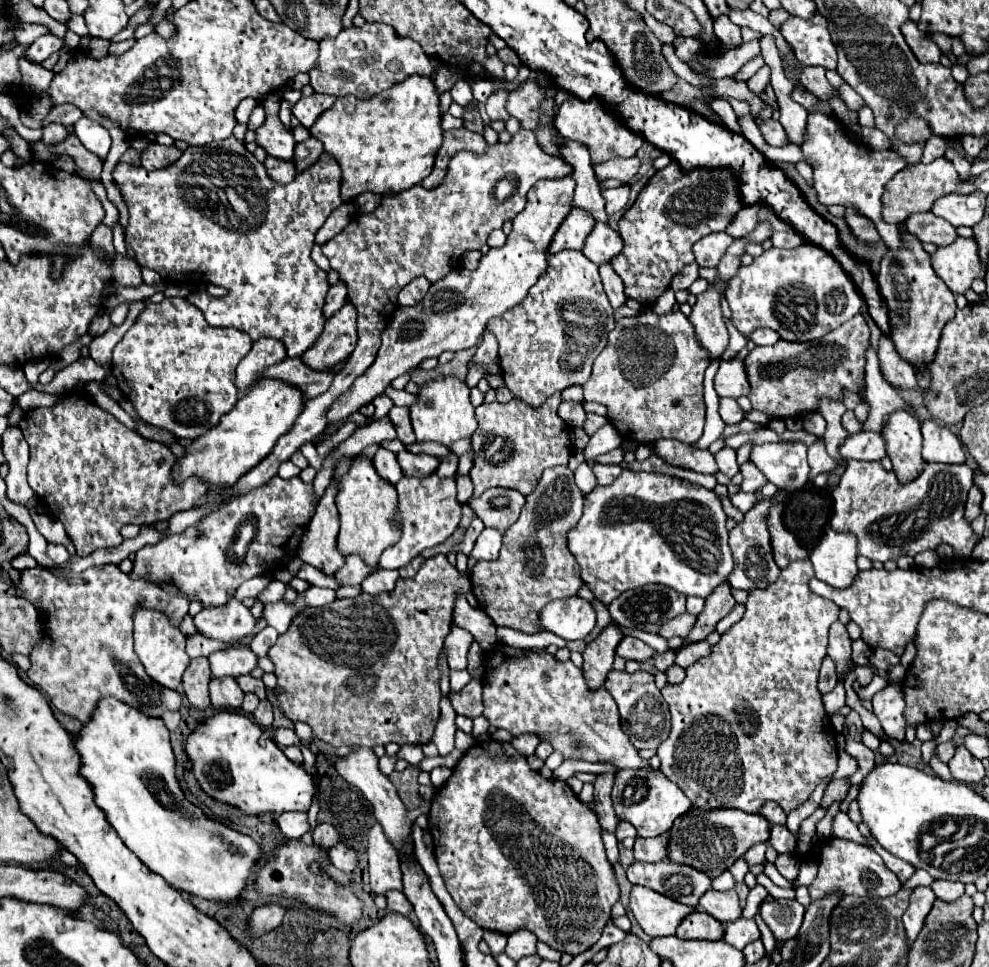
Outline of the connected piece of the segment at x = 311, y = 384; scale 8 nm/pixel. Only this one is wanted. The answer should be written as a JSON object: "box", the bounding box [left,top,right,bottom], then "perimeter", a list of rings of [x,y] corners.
{"box":[258,357,344,401],"perimeter":[[[286,357],[282,363],[262,369],[258,379],[280,379],[280,381],[296,387],[302,393],[304,401],[308,401],[308,399],[322,395],[330,387],[336,371],[342,367],[344,367],[344,363],[336,365],[334,371],[310,371],[300,359]]]}

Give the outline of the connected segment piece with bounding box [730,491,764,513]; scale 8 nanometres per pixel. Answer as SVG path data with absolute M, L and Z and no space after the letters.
M756 491L756 493L736 493L736 495L730 495L730 499L732 499L732 503L742 511L742 513L746 513L746 511L750 511L758 501L762 501L764 497Z

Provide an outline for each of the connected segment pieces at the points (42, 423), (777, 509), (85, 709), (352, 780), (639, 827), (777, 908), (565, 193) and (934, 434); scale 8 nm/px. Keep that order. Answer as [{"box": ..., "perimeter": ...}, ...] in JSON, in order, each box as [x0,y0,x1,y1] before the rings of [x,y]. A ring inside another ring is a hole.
[{"box":[18,391,208,557],"perimeter":[[[72,391],[48,409],[32,409],[30,413],[24,413],[18,427],[30,445],[28,485],[38,495],[38,501],[48,515],[64,523],[78,557],[86,557],[102,547],[118,547],[122,543],[120,529],[124,525],[150,525],[160,519],[170,519],[178,511],[190,509],[208,489],[208,485],[196,477],[182,485],[174,483],[172,467],[176,457],[166,445],[144,439],[136,431],[124,427],[108,411],[98,411],[98,405],[78,391]]]},{"box":[768,489,808,569],"perimeter":[[[778,489],[774,493],[774,499],[772,499],[772,505],[770,505],[770,511],[768,511],[770,543],[772,543],[772,551],[774,551],[774,561],[778,563],[780,569],[784,569],[794,559],[806,559],[808,557],[806,549],[800,547],[800,543],[796,541],[796,537],[783,524],[783,491],[784,489]]]},{"box":[16,565,189,723],"perimeter":[[[118,565],[92,567],[82,573],[70,573],[70,571],[54,573],[44,567],[26,569],[20,573],[20,587],[16,589],[16,595],[30,601],[44,615],[44,633],[30,653],[32,667],[28,669],[28,677],[36,687],[40,687],[48,695],[50,703],[58,711],[86,723],[92,715],[92,707],[102,697],[116,697],[148,715],[162,715],[166,709],[172,711],[182,705],[182,697],[178,691],[158,687],[154,681],[146,677],[146,673],[138,673],[132,617],[136,613],[136,607],[154,609],[162,611],[170,619],[170,623],[178,627],[189,610],[187,599],[168,595],[160,587],[154,587],[154,583],[146,583],[142,579],[130,579],[130,575],[122,573]]]},{"box":[338,747,431,857],"perimeter":[[[358,747],[352,755],[348,757],[342,757],[342,763],[338,763],[338,773],[354,787],[358,787],[362,791],[362,795],[372,803],[374,807],[374,817],[378,819],[378,823],[382,825],[382,831],[386,835],[386,839],[392,843],[392,847],[396,849],[396,853],[402,857],[402,855],[408,855],[412,857],[414,855],[414,843],[412,843],[412,837],[410,837],[410,827],[412,823],[416,821],[417,817],[421,814],[428,814],[430,811],[431,803],[424,802],[417,809],[408,811],[402,803],[402,799],[398,797],[394,785],[390,783],[390,779],[386,775],[380,773],[378,769],[378,757],[368,749],[368,747]]]},{"box":[610,769,692,839],"perimeter":[[[634,769],[618,771],[610,797],[612,797],[612,805],[614,805],[614,813],[616,813],[618,821],[632,823],[638,837],[644,837],[644,839],[658,837],[658,835],[670,831],[674,821],[692,807],[690,799],[686,799],[686,795],[682,795],[682,791],[674,783],[670,783],[662,775],[660,769],[654,769],[652,773],[634,771]],[[642,787],[644,787],[644,793],[640,793]]]},{"box":[760,899,804,941],"perimeter":[[[772,899],[762,903],[760,917],[774,933],[776,941],[788,941],[798,933],[798,927],[802,925],[804,907],[798,901],[786,901],[786,899]]]},{"box":[326,175,574,423],"perimeter":[[[566,175],[562,179],[538,181],[528,193],[528,205],[512,219],[512,233],[506,245],[500,249],[490,249],[476,271],[454,269],[446,279],[430,285],[426,297],[412,307],[400,307],[388,327],[382,333],[382,347],[376,361],[368,371],[364,371],[352,387],[342,393],[326,413],[328,423],[346,419],[350,413],[358,411],[362,405],[372,403],[374,397],[382,395],[392,379],[410,373],[420,367],[428,357],[440,357],[444,351],[462,351],[474,347],[486,327],[486,323],[516,303],[520,303],[528,289],[546,271],[546,259],[550,239],[558,231],[566,213],[570,213],[570,203],[574,195],[574,179]]]},{"box":[922,419,966,465],"perimeter":[[[934,419],[924,421],[922,425],[924,451],[922,457],[926,463],[946,463],[960,465],[966,463],[966,453],[960,439],[944,425],[938,425]]]}]

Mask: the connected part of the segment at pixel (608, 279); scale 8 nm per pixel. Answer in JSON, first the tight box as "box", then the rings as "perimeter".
{"box":[600,265,626,309],"perimeter":[[[610,265],[606,267],[600,267],[600,277],[602,277],[602,283],[604,283],[604,291],[610,299],[610,305],[612,309],[620,309],[626,305],[626,295],[624,295],[624,283],[622,279],[618,279],[618,275],[614,275],[614,269]]]}

